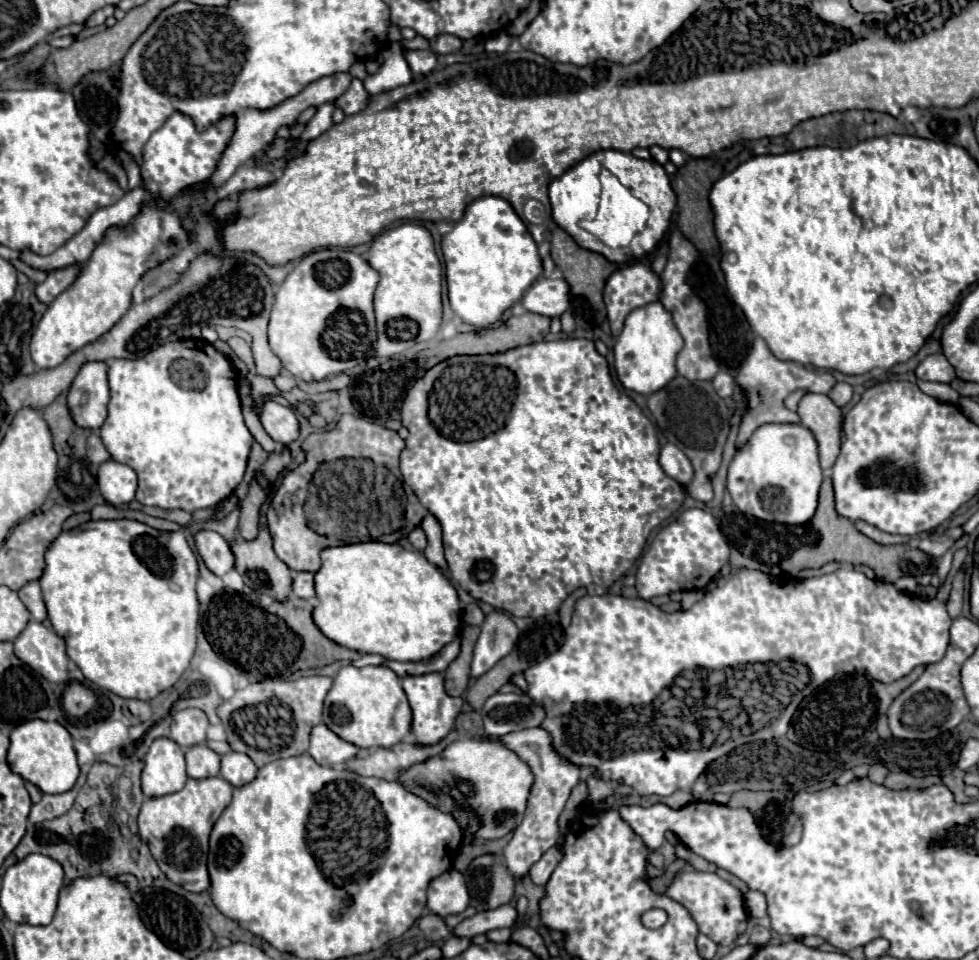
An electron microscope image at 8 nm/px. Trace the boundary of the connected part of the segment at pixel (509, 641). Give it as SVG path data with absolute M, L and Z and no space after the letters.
M490 613L482 623L482 633L474 647L472 677L480 677L490 671L502 657L506 657L518 639L518 627L504 613Z

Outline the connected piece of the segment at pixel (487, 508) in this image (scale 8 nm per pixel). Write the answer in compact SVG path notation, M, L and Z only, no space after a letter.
M556 339L540 341L496 355L458 355L428 369L422 379L406 393L402 403L402 423L410 431L406 447L400 455L400 471L404 483L412 487L420 503L440 521L444 533L444 555L450 567L450 577L460 583L474 599L480 599L514 617L546 617L558 611L560 603L578 587L590 583L612 587L640 557L648 535L654 527L676 513L686 497L684 487L668 477L658 465L658 439L650 419L640 407L620 393L610 377L606 359L594 349L590 339Z

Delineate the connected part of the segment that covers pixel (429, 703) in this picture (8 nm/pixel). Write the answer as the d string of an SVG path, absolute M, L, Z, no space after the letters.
M426 673L426 675L412 675L402 679L404 693L408 695L414 719L412 719L412 733L416 737L416 743L420 745L434 745L438 743L448 731L454 727L454 721L462 709L462 699L460 697L450 697L444 691L444 681L442 673Z

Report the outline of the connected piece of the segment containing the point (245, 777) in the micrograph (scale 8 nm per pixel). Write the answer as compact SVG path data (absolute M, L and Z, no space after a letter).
M230 751L222 757L220 775L234 787L242 787L242 785L250 783L256 777L256 773L258 773L258 767L246 753Z

